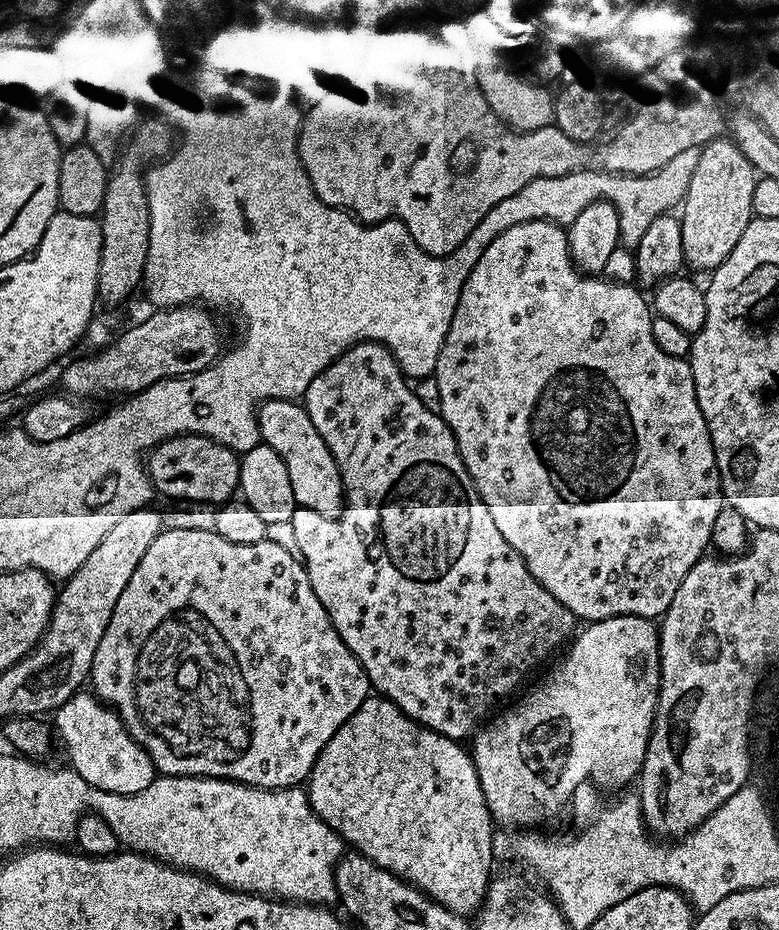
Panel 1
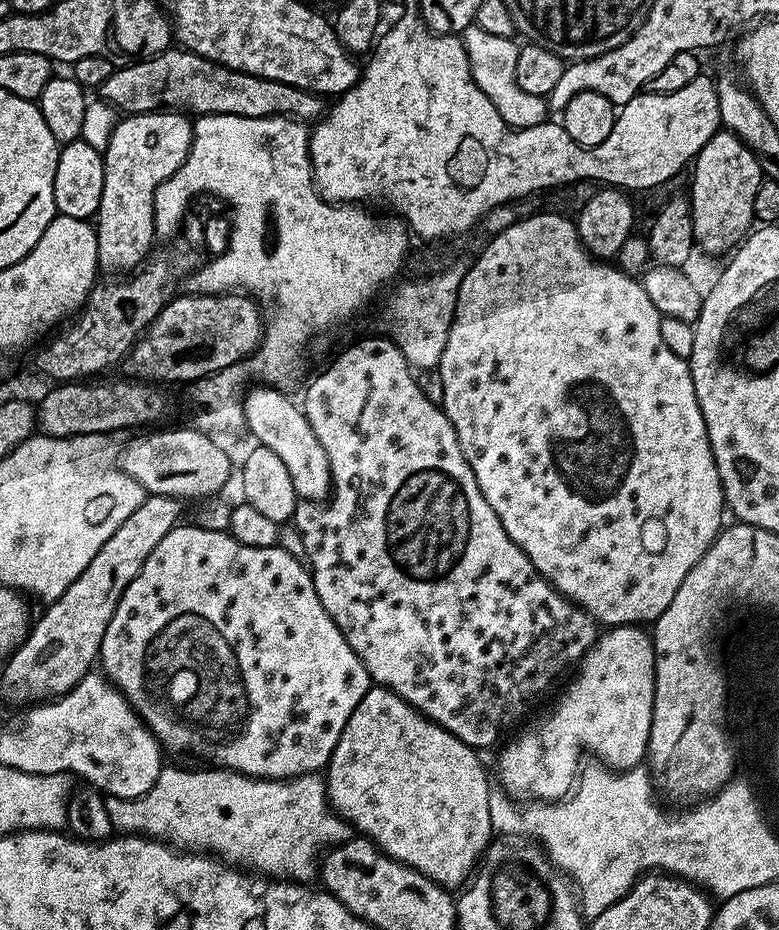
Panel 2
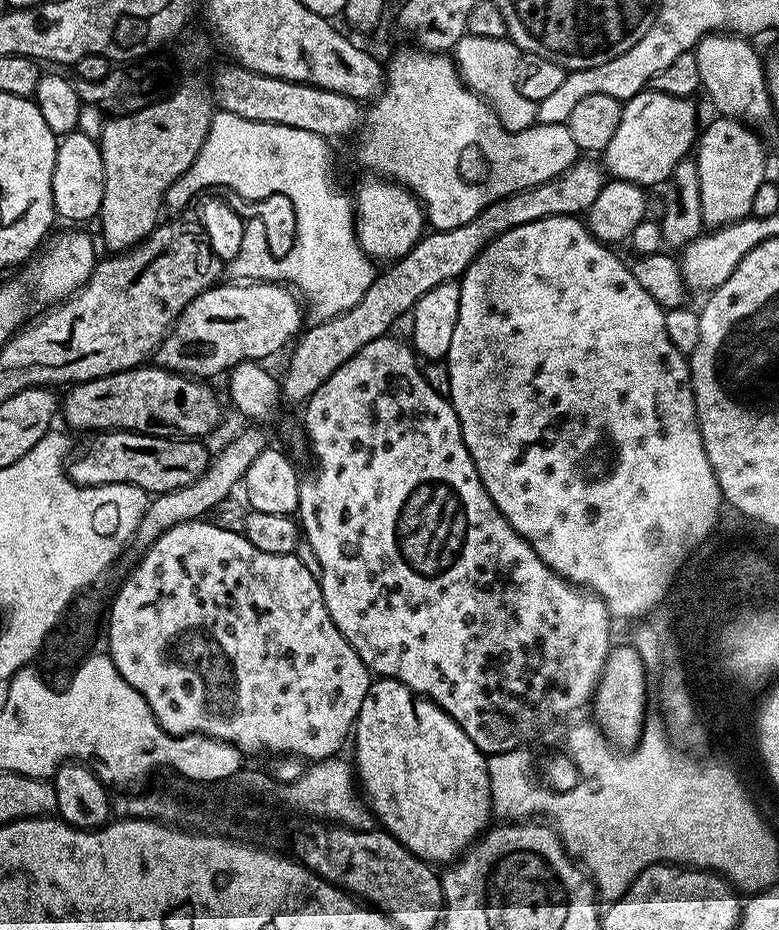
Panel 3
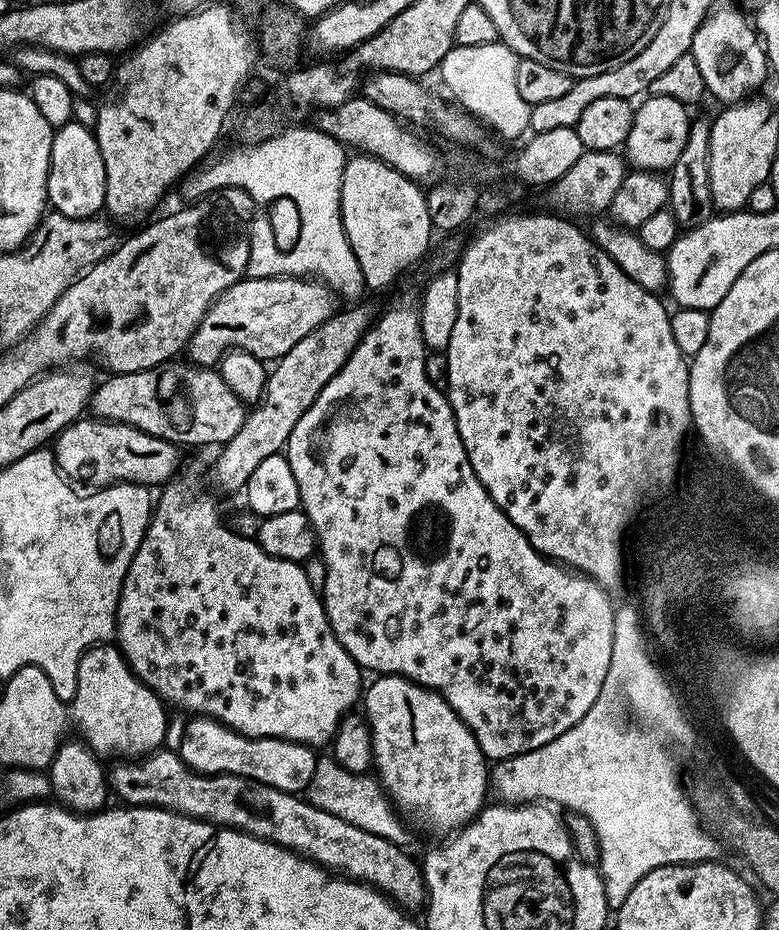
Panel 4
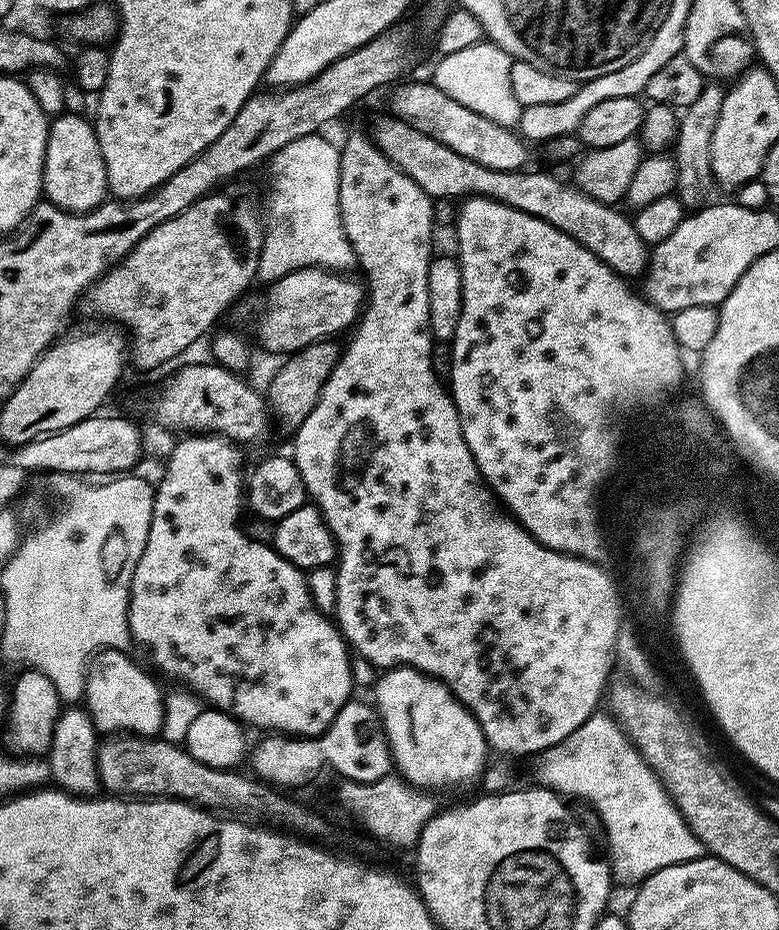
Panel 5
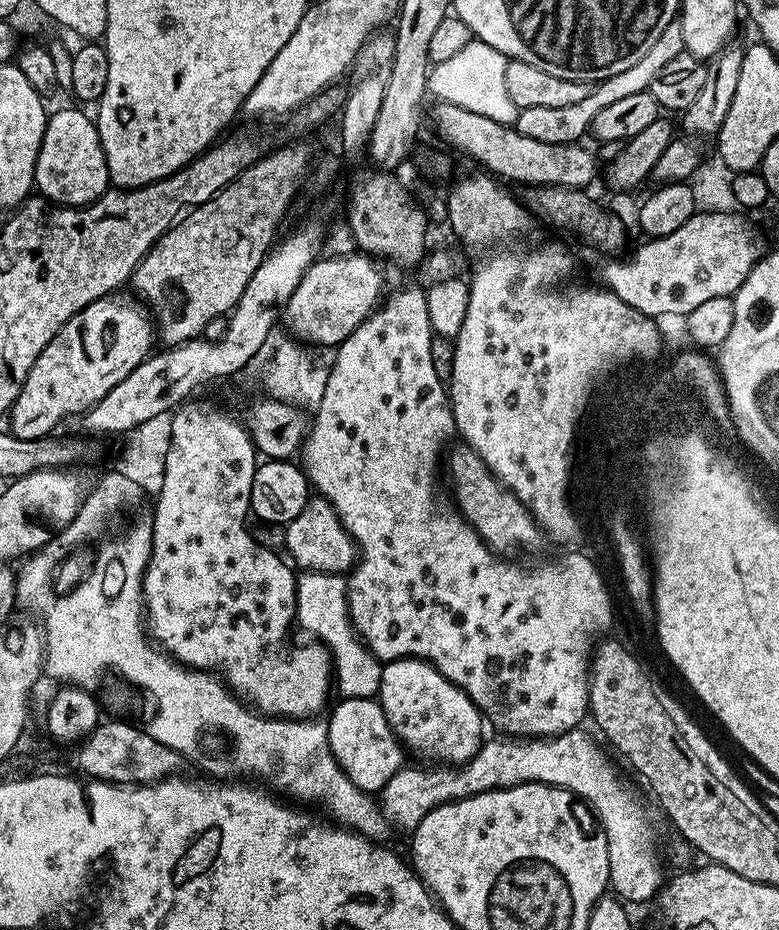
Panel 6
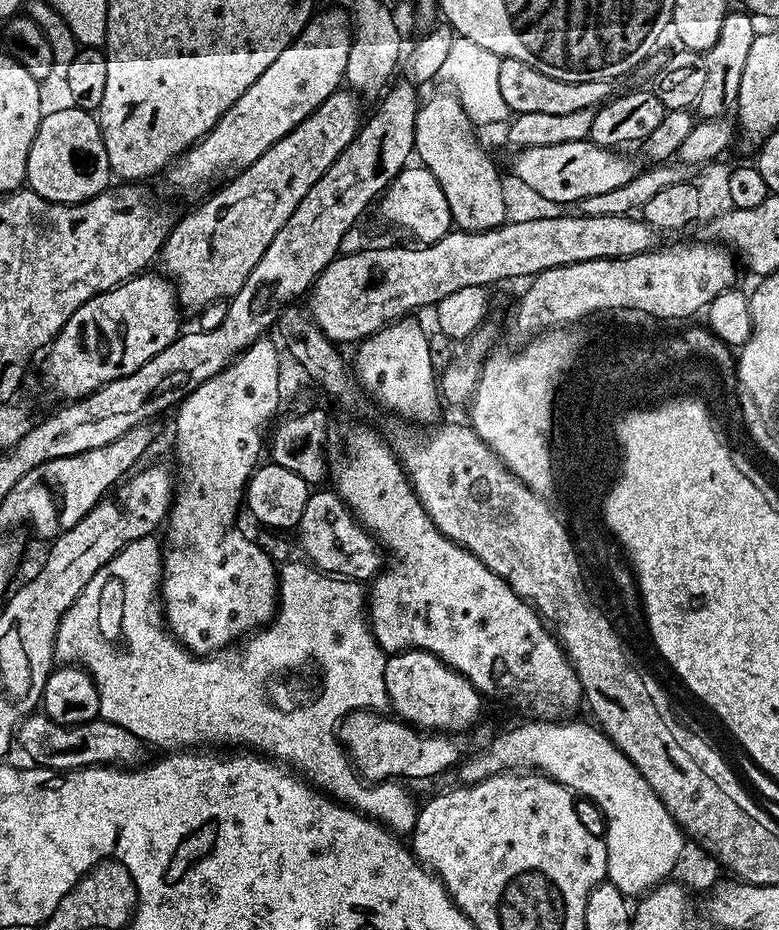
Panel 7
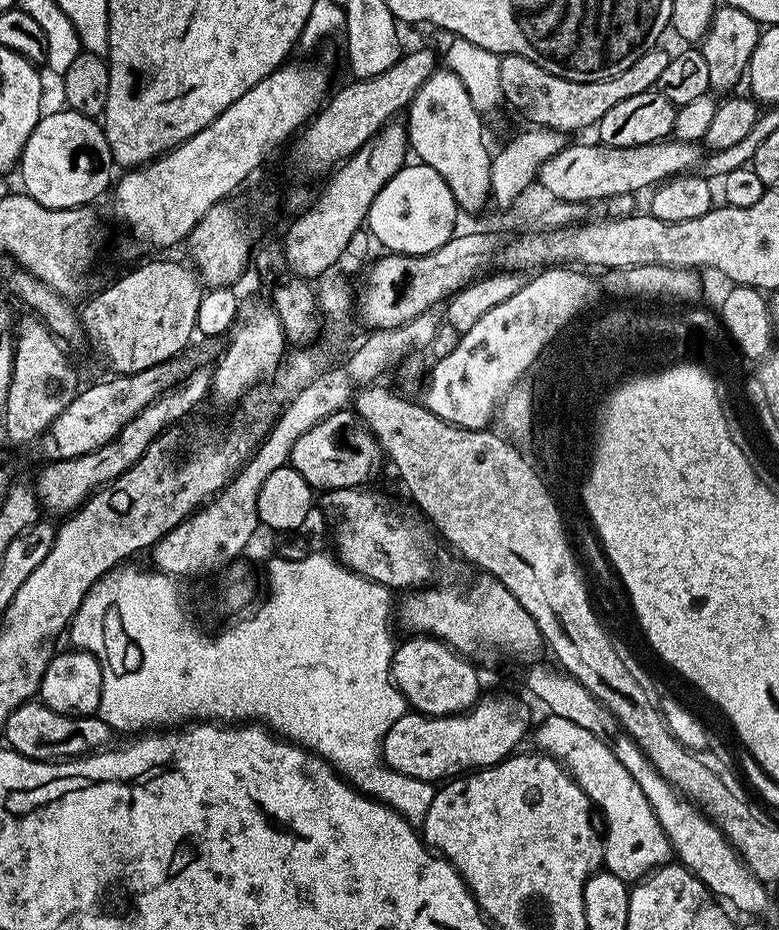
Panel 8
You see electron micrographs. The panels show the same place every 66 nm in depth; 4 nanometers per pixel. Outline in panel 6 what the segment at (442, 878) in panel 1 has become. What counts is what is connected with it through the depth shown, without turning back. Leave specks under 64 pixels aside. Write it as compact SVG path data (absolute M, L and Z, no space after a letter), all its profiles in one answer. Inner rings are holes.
M389 660L380 670L380 691L378 702L390 722L392 732L409 753L417 752L428 762L443 762L448 766L465 764L480 749L486 739L486 721L480 715L478 706L464 691L426 660Z

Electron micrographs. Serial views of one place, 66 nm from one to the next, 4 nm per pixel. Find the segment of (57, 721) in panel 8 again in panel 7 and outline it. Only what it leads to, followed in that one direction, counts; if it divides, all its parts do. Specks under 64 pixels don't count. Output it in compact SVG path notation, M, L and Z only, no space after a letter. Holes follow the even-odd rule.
M33 714L21 720L14 737L15 743L29 756L33 765L55 768L57 772L69 772L75 768L101 766L140 766L145 763L146 745L130 730L114 726L99 718L84 724L59 724L43 714Z

